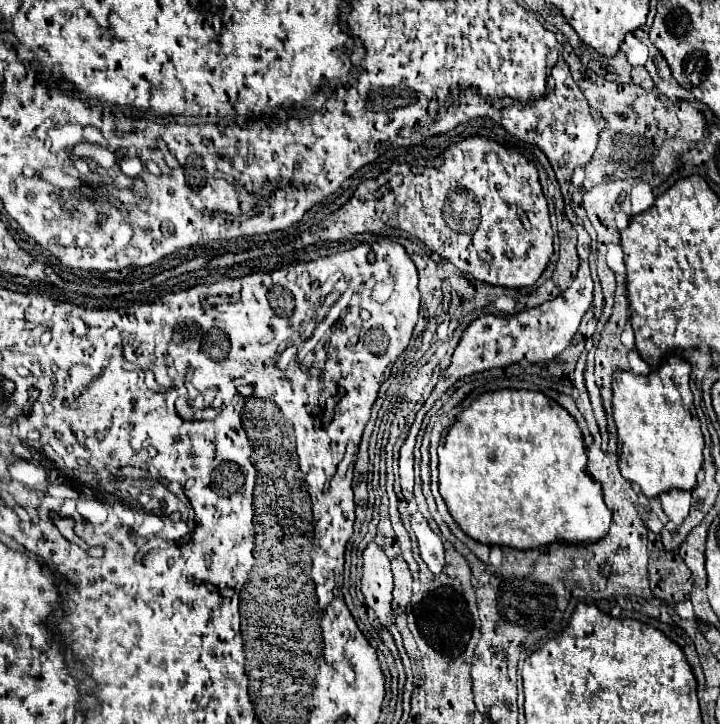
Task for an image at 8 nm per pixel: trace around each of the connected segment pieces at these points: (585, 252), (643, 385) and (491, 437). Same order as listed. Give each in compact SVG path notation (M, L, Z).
M575 226L575 230L579 232L579 242L577 242L577 252L579 252L579 272L577 278L573 280L573 284L559 294L555 300L549 300L537 308L513 314L509 318L499 318L499 316L479 316L477 320L473 320L461 340L457 350L453 352L451 364L449 368L441 374L437 386L435 386L435 394L431 394L427 398L427 402L423 404L423 408L417 412L417 418L411 426L411 432L407 436L407 440L401 446L401 458L399 458L399 476L401 476L401 490L407 502L413 500L413 446L415 446L415 436L419 432L419 426L423 422L423 416L427 414L427 410L431 410L431 406L435 404L435 400L447 390L451 388L459 378L465 378L469 374L477 374L483 370L491 370L491 368L505 368L511 364L519 364L519 362L551 362L555 356L559 356L573 340L583 314L587 312L587 308L593 302L593 280L591 280L591 272L589 272L589 254L591 254L591 238L585 232L583 226Z
M675 354L647 376L637 376L633 372L617 372L617 376L613 376L613 418L619 434L621 476L639 484L647 498L657 498L661 492L669 490L691 492L697 484L697 472L703 466L703 434L693 406L693 394L689 390L689 376L691 364Z
M495 390L465 408L439 444L439 492L453 520L473 540L487 546L537 548L553 540L589 544L601 540L611 524L601 484L587 474L583 434L575 418L553 398L529 390Z

